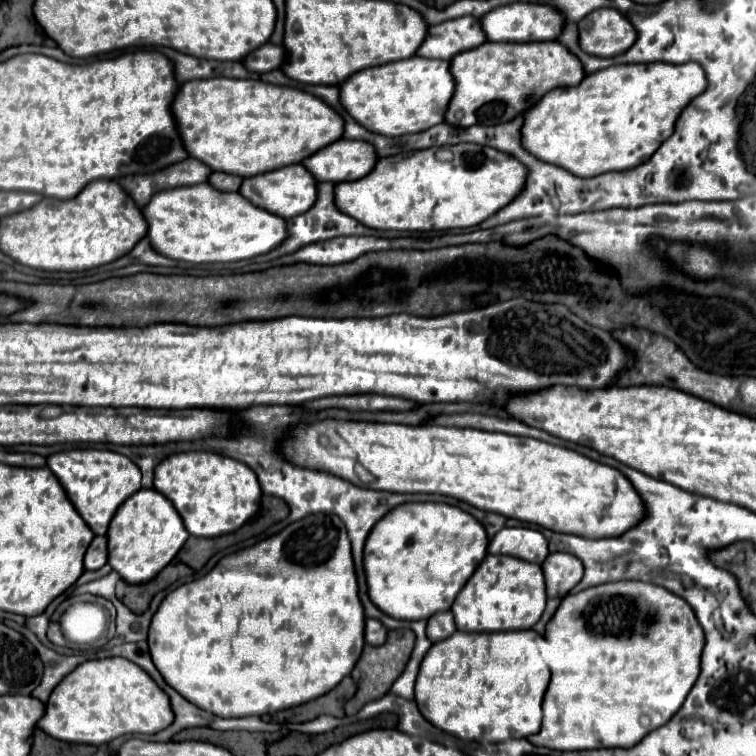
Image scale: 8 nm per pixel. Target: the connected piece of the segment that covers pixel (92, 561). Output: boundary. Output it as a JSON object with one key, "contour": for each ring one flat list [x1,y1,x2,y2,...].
{"contour":[[95,536,85,554,85,570,99,570,107,564,107,536]]}

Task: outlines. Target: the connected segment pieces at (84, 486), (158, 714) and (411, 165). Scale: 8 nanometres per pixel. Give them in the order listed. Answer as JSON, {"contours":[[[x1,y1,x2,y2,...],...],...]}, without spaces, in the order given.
{"contours":[[[65,450,51,454,47,466,65,488,69,500,95,534,107,534,115,510,141,488,141,470,127,456,111,450]],[[103,658,79,664,57,684,37,728,63,742,99,746,123,734,155,734,171,722,169,698,145,670,125,658]],[[457,144,449,146,453,152,451,162,439,162,435,158,437,148,413,150,389,158,379,158,377,166,355,182,341,182,335,186,335,206,373,230,399,230,399,232,427,232,427,230,449,230,477,226,497,210,507,206,523,188,527,168,513,156,479,144]]]}

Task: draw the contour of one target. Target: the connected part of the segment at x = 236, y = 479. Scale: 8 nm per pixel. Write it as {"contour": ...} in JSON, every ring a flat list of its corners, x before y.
{"contour":[[181,452,155,468,155,490,173,502,191,536,215,538,239,530,255,518,261,504,257,474,245,464,213,452]]}

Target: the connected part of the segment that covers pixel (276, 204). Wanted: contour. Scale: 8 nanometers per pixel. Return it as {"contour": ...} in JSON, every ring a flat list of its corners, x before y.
{"contour":[[293,164,293,166,277,168,273,172,265,172,265,174,259,174,259,176,245,178,239,192,251,204,257,204,259,208,265,208,267,212,277,212,279,216,285,216,285,220,289,220,293,216,299,216,299,214,307,212,315,204,317,182,309,172,305,172,305,168,301,164]]}

